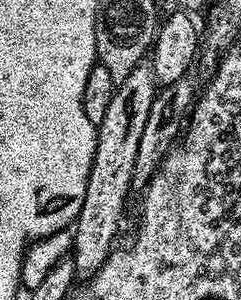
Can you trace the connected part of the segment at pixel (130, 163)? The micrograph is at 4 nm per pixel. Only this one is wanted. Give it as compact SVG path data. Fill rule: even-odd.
M149 63L138 64L136 70L132 70L132 74L115 87L112 103L108 106L107 113L104 114L104 122L96 126L98 141L92 170L88 176L88 190L84 192L84 206L80 206L78 219L72 225L74 237L72 259L75 277L94 276L96 270L104 266L104 262L116 247L114 239L117 238L118 231L122 228L122 219L126 216L126 199L132 196L132 170L136 170L136 150L140 147L140 138L143 137L144 126L148 123L148 112L152 110L155 91L156 81Z

